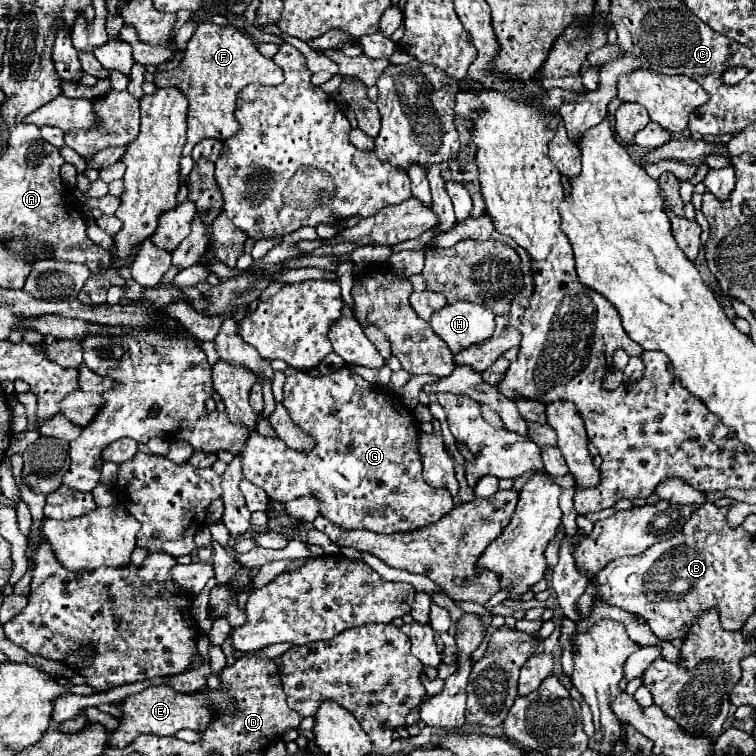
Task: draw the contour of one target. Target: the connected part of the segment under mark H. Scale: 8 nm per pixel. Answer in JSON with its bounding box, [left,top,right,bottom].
[431,302,495,354]

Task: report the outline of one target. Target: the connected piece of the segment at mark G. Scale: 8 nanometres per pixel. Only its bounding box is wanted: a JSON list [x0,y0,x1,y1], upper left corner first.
[241,368,453,534]

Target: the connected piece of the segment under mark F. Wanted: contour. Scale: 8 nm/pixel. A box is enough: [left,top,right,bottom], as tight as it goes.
[155,22,283,156]

